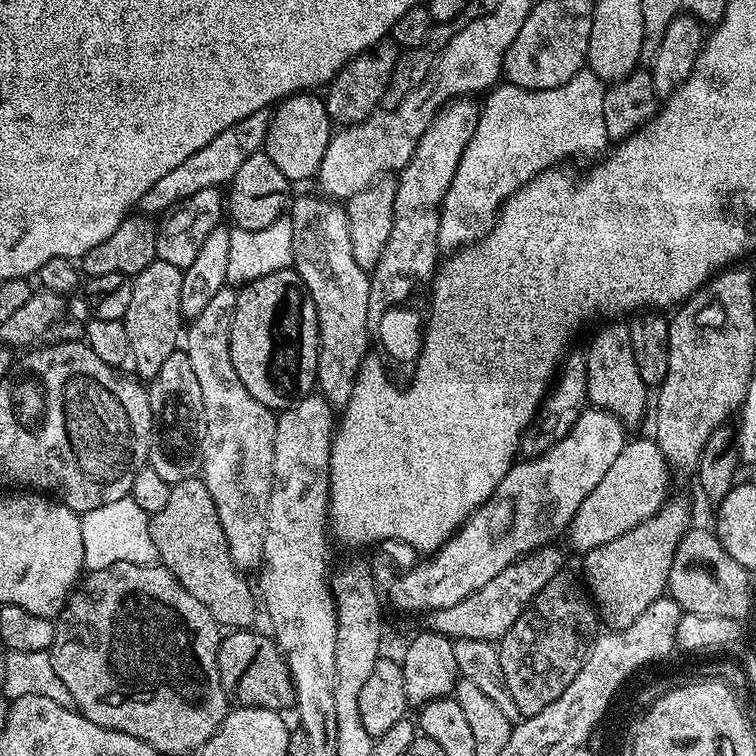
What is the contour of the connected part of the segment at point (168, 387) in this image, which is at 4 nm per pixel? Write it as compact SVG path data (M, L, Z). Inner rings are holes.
M177 350L162 362L162 370L147 385L150 410L155 427L152 429L148 447L147 467L166 478L170 485L182 482L191 476L200 476L202 450L204 449L204 407L202 389L190 366L187 351Z

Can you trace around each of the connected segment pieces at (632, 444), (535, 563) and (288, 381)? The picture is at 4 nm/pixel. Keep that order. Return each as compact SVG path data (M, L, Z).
M655 439L632 440L624 445L622 454L606 470L606 475L590 494L586 494L586 502L578 506L571 524L566 529L566 537L572 543L577 554L594 550L598 546L606 546L606 542L614 542L618 534L626 534L626 530L634 530L646 518L653 516L669 499L668 472L670 466Z
M556 546L536 548L525 556L519 556L491 582L486 582L486 586L474 590L474 594L466 594L462 602L427 613L427 627L453 642L466 638L499 642L506 634L506 630L510 630L510 626L518 622L520 615L528 608L529 602L538 594L538 590L542 590L542 586L546 586L546 582L550 582L550 578L554 578L565 567L563 554L552 547Z
M289 266L274 274L266 274L239 289L230 330L230 362L234 362L234 370L238 370L238 378L242 378L242 386L246 386L246 390L250 390L258 402L273 410L283 410L309 395L318 384L316 367L319 353L320 331L316 307L295 267Z

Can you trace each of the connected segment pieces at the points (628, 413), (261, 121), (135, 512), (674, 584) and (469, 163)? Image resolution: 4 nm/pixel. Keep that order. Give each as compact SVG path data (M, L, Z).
M608 322L596 332L596 337L586 349L586 374L588 375L587 403L607 412L613 412L625 426L636 424L650 408L650 389L638 374L634 350L630 346L630 330L624 322Z
M263 108L250 114L250 118L242 118L242 122L234 122L234 126L222 130L222 134L206 142L206 146L202 146L198 154L190 154L186 162L182 162L174 170L170 170L170 174L154 182L154 186L150 186L146 194L142 194L138 205L139 211L144 214L157 214L156 212L164 214L178 202L190 198L190 194L198 194L198 190L220 188L231 184L234 174L238 174L238 169L242 167L242 162L246 162L250 154L263 149L266 130L271 120L272 112Z
M131 496L83 513L81 524L85 569L96 571L124 561L134 562L136 565L155 563L157 551L150 538L149 522L149 513L142 510Z
M689 527L688 533L678 542L678 550L674 550L674 562L670 565L670 578L668 579L667 595L671 596L674 602L684 612L693 612L694 614L711 614L718 618L734 618L743 621L744 615L749 615L753 608L748 605L747 588L745 581L748 579L748 570L743 568L722 546L720 537L715 531L704 528Z
M581 70L574 74L574 78L570 78L570 82L554 86L550 90L526 90L507 82L493 87L483 97L484 104L482 100L479 105L478 126L462 154L462 162L458 162L454 182L450 182L450 190L444 203L440 205L439 247L455 250L481 240L496 224L500 205L509 200L522 185L529 184L536 175L545 172L547 168L563 165L563 160L568 160L571 156L599 157L610 144L606 121L603 118L605 91L605 81L589 70Z

